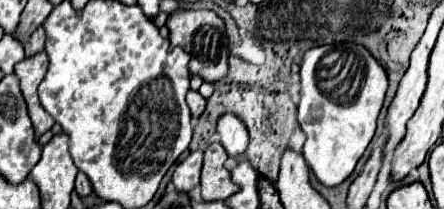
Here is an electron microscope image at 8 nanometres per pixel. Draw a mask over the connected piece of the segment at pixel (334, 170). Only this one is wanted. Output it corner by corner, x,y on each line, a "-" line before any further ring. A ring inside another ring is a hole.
321,45
321,47
309,49
303,57
303,63
301,63
301,101
297,107
297,121
307,135
305,145
303,145
303,157
305,157
307,165
311,167
311,171
317,175
317,179
323,185
333,187
333,185
343,183
351,175
359,157
363,155
363,151
371,143
373,133
375,133
375,121
379,117
379,111
385,101
385,91
389,87
389,79
387,79
387,71
369,53
357,97
347,103
331,99
329,95
321,93
317,87
317,63
327,51
331,51
331,45

